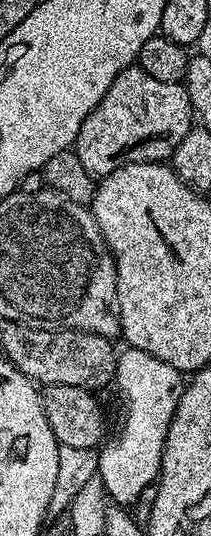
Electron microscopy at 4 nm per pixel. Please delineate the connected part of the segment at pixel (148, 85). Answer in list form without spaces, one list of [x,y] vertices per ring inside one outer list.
[[[138,65],[120,71],[112,88],[92,108],[88,120],[80,124],[80,132],[72,147],[74,155],[84,164],[84,172],[101,180],[116,168],[133,162],[161,162],[173,159],[176,144],[188,136],[195,125],[192,100],[182,82],[164,84],[148,76]]]

